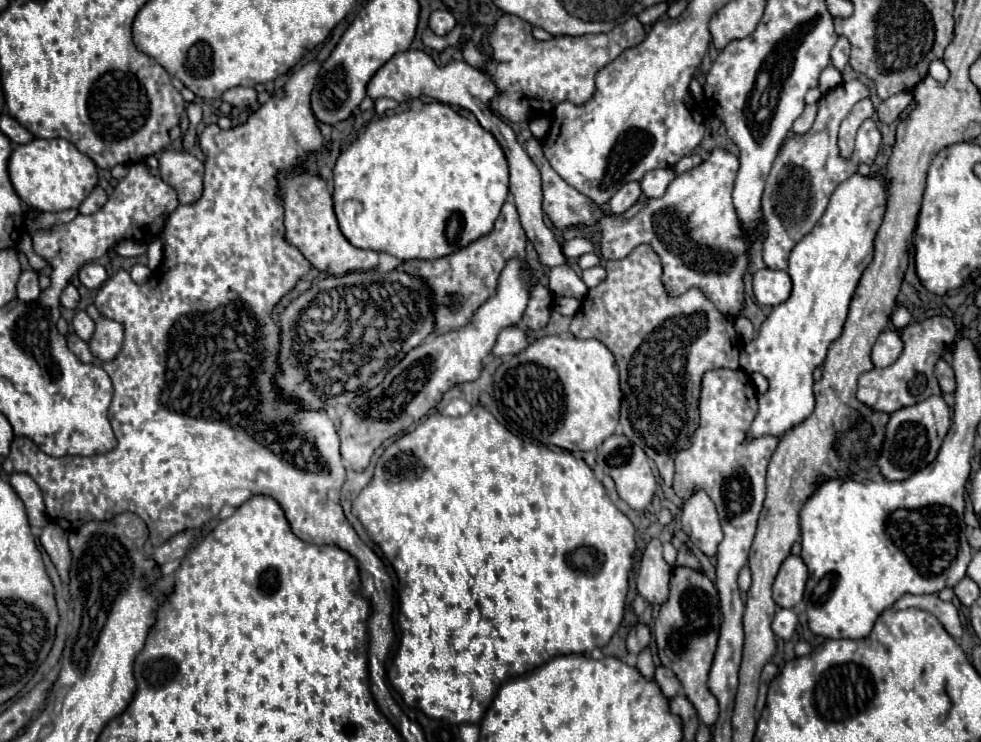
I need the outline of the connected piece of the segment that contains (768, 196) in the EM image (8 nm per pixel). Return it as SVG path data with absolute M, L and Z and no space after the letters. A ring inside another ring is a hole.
M860 80L842 82L834 90L822 96L818 116L812 128L806 134L796 134L784 142L772 172L768 176L764 196L762 196L762 214L766 224L766 240L764 240L764 262L768 268L788 270L788 256L792 248L814 228L828 206L828 198L836 190L840 182L854 176L860 164L872 164L882 142L882 134L872 119L865 120L856 134L856 148L848 162L840 158L836 138L838 126L848 116L854 104L868 98L868 86Z

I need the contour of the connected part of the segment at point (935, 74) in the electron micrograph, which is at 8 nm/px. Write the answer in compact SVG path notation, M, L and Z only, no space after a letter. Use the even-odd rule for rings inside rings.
M934 60L932 64L930 64L930 72L928 72L934 80L938 80L938 82L946 82L948 80L948 76L950 76L950 72L948 72L948 68L944 66L944 62L942 60Z

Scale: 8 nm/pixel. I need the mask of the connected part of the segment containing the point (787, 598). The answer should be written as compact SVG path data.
M790 554L782 562L780 572L776 576L776 582L772 588L774 602L782 608L794 608L803 599L806 580L808 580L808 570L804 560L800 556Z

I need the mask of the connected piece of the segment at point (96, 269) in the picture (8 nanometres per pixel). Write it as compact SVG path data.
M90 262L90 264L84 264L84 266L78 270L78 278L80 278L80 282L82 282L86 288L94 290L94 288L100 288L100 286L104 284L104 280L106 280L106 270L104 270L102 264Z

